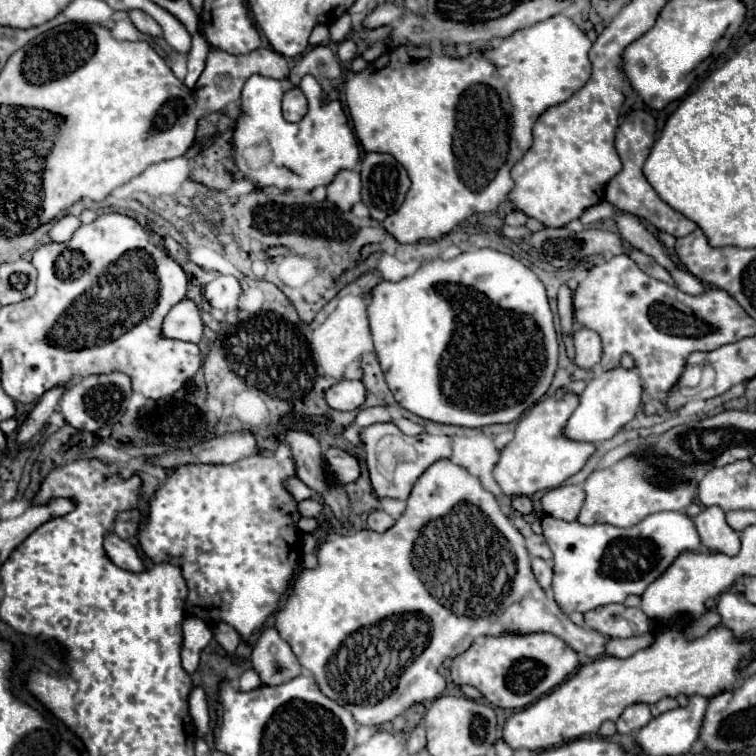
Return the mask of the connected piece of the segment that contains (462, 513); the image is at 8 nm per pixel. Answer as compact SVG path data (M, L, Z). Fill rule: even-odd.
M440 459L436 463L432 463L422 475L420 479L414 483L412 493L408 497L408 505L406 511L402 513L400 519L396 519L396 523L392 525L392 529L384 531L384 533L374 533L370 529L360 529L360 531L352 531L348 535L340 535L336 533L332 527L328 527L328 537L326 541L318 547L318 565L314 569L304 569L294 577L292 583L292 593L288 595L284 607L276 613L276 629L280 633L280 637L292 647L294 655L298 657L300 665L304 669L308 669L320 691L330 697L332 701L336 701L338 705L342 705L344 709L348 709L352 713L352 717L356 719L356 723L360 725L368 725L368 727L380 727L388 721L392 721L394 717L402 715L410 705L414 703L424 703L424 701L432 701L438 699L446 687L444 677L440 677L438 667L448 659L448 657L456 657L464 651L468 651L468 647L472 645L472 641L480 635L504 635L504 633L538 633L538 631L548 631L554 633L556 637L560 637L564 643L568 643L576 653L580 655L588 655L588 657L600 657L604 655L604 643L606 637L602 637L600 633L592 631L592 629L582 629L578 625L574 625L562 611L560 607L550 601L546 597L544 591L540 591L540 585L530 569L530 555L526 551L524 545L524 537L522 533L510 523L510 519L500 511L498 501L494 499L494 495L490 491L486 491L480 483L478 477L474 477L468 469L452 463L450 459ZM538 597L540 599L540 619L534 617L504 617L506 609L522 599L532 599Z

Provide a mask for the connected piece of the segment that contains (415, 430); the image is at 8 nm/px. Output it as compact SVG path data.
M404 417L394 419L394 423L396 423L406 435L418 435L418 433L422 431L422 427L420 427L418 423L414 423L414 421L410 421L410 419L404 419Z

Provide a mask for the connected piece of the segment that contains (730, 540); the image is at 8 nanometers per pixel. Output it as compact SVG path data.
M706 507L694 517L700 541L710 551L724 551L736 555L740 551L740 535L728 527L720 507Z

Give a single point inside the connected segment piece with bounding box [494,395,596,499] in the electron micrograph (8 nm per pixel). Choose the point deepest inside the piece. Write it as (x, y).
(539, 457)

